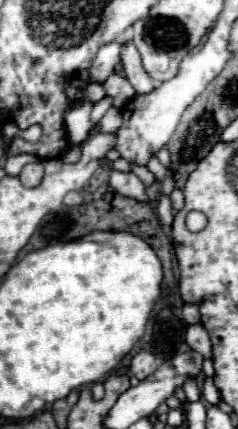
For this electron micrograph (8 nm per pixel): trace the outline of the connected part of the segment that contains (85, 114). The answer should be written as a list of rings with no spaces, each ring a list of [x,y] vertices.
[[[86,102],[80,108],[66,110],[64,120],[66,120],[66,130],[70,134],[70,144],[80,144],[88,138],[90,130],[90,110],[92,106]]]

